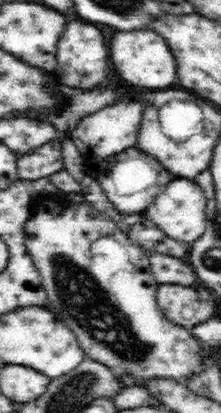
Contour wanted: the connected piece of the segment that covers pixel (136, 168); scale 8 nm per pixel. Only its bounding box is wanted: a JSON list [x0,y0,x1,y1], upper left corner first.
[87,145,172,212]

